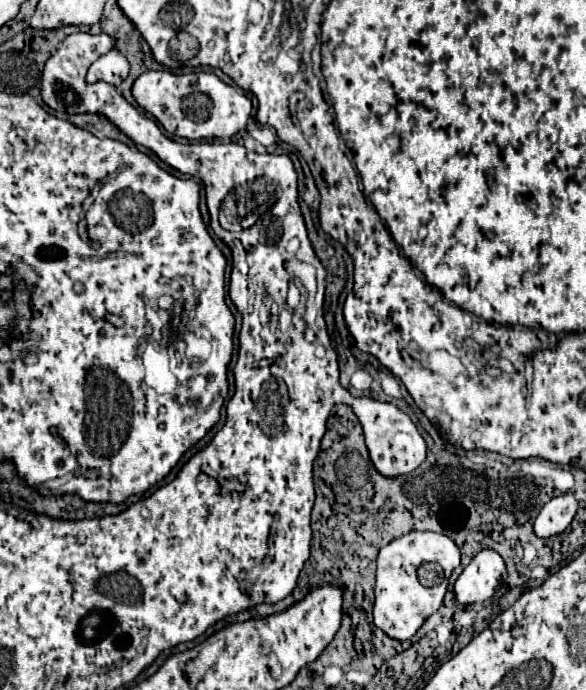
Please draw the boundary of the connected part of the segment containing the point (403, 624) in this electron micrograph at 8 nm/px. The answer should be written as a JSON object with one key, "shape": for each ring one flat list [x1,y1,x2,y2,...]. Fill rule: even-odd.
{"shape":[[409,532,379,550,373,622,393,640,409,640,441,606,449,576,459,566,459,548,445,534]]}

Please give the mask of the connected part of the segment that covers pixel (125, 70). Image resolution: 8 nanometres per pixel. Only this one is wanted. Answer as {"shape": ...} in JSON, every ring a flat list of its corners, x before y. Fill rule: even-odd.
{"shape":[[112,49,91,64,87,82,93,84,99,80,105,80,111,86,119,86,127,78,127,74,129,74,128,60,120,59,120,54]]}

